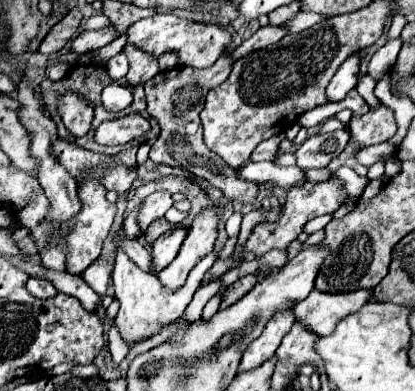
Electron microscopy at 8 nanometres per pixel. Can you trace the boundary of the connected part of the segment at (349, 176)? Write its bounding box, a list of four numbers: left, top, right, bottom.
[334,166,368,198]

